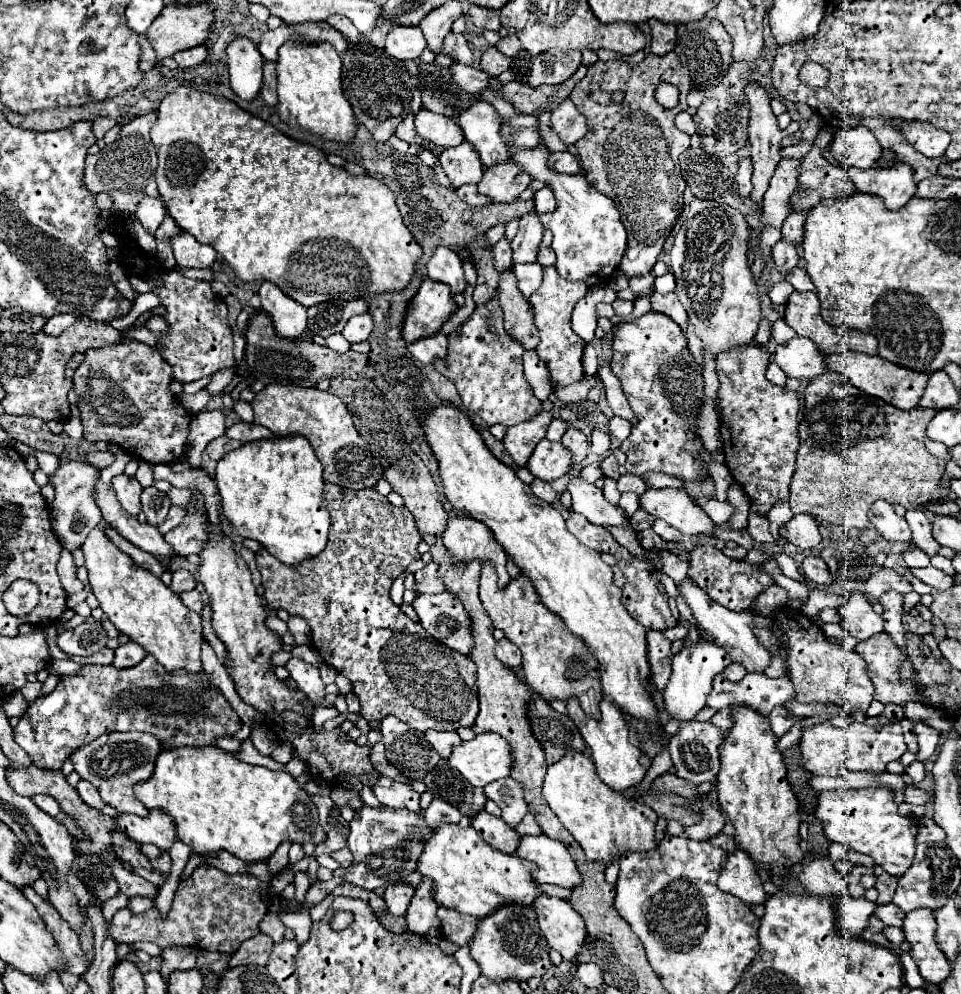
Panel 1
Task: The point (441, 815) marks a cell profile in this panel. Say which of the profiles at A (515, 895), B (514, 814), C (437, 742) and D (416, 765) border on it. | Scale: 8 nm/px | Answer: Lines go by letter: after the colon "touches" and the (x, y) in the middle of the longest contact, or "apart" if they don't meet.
A: touches (445, 822)
B: apart
C: apart
D: apart

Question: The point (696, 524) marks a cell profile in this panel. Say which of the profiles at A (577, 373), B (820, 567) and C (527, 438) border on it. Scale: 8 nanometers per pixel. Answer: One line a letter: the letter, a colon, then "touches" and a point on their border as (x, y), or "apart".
A: apart
B: apart
C: apart

